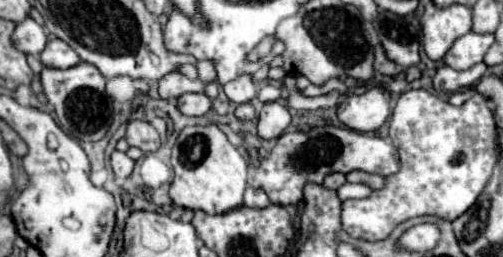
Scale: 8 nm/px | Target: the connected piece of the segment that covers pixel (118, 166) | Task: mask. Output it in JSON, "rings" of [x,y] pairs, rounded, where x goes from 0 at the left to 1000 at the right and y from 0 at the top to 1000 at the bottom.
{"rings":[[[229,584],[221,599],[221,654],[225,654],[225,669],[229,669],[233,693],[252,693],[260,677],[260,661],[264,661],[264,638],[268,630],[249,591]]]}

